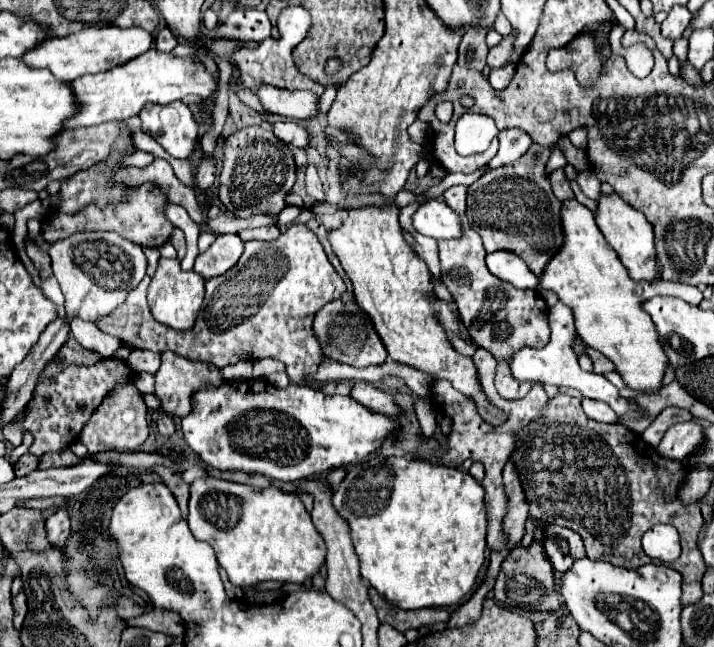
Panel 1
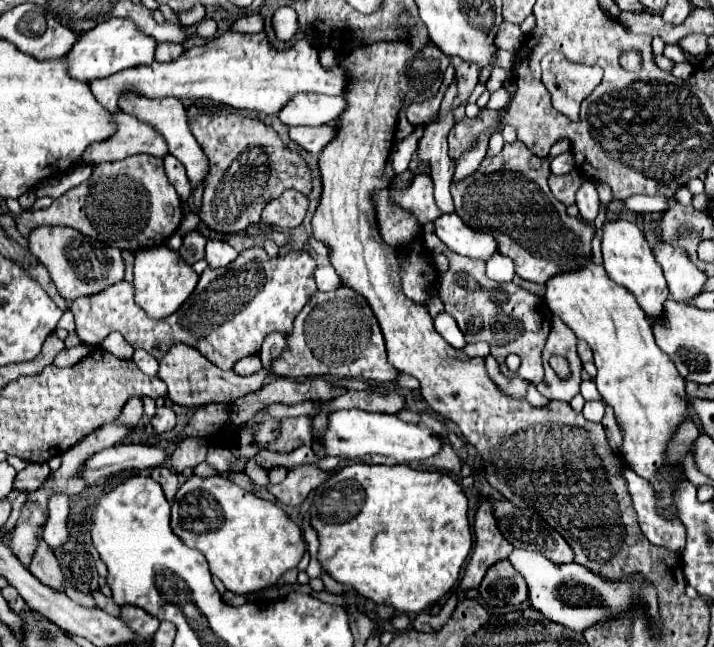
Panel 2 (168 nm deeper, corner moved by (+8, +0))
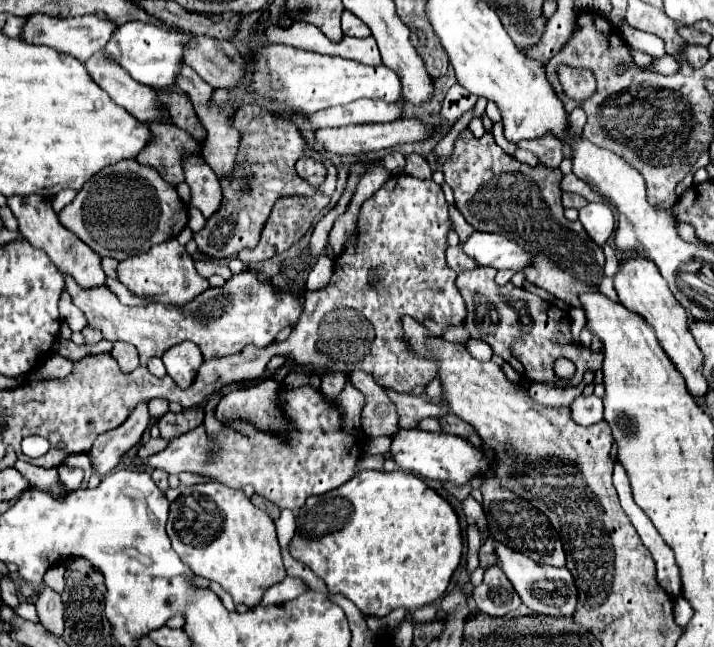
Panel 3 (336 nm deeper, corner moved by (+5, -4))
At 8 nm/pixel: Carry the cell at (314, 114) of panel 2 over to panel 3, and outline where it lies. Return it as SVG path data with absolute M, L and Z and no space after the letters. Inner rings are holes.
M359 99L347 105L337 105L311 115L311 123L321 127L343 127L343 125L367 125L367 123L391 123L403 117L403 105Z

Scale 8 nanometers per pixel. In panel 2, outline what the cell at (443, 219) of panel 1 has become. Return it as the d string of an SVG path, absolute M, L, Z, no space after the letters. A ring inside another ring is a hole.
M442 213L434 221L434 233L442 243L446 243L454 253L474 257L474 259L488 259L496 253L496 241L488 233L476 233L456 213Z

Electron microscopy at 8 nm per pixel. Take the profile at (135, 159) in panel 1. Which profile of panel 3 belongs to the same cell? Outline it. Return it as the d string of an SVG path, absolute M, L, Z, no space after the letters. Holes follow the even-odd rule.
M63 189L63 191L59 191L59 193L55 195L55 199L53 199L53 209L55 209L55 213L59 213L75 195L77 195L77 193L75 193L73 189Z

